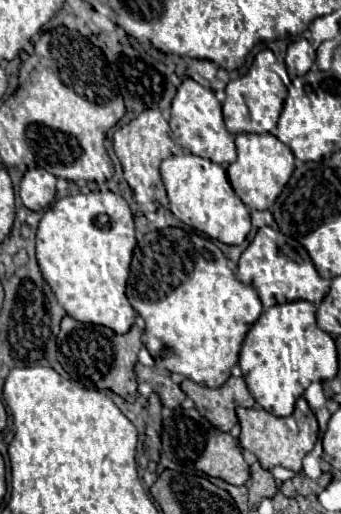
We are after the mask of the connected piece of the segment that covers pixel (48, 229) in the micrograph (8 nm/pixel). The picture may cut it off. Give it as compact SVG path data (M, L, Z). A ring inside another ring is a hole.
M90 192L58 200L40 220L36 234L36 258L40 270L66 314L80 322L108 326L116 334L126 334L136 320L136 310L126 298L126 280L134 248L136 236L130 206L120 194L114 192Z

